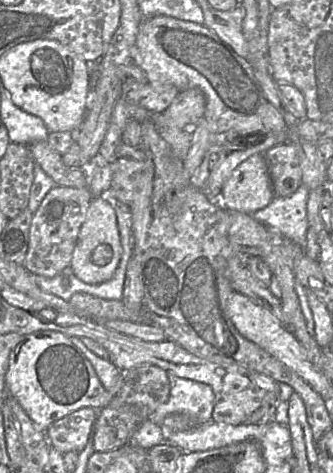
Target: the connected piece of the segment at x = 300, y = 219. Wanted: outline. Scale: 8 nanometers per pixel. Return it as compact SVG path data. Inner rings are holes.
M301 184L297 191L288 197L274 197L270 204L256 211L252 216L268 228L278 231L282 236L304 248L308 231L307 202L309 189Z

